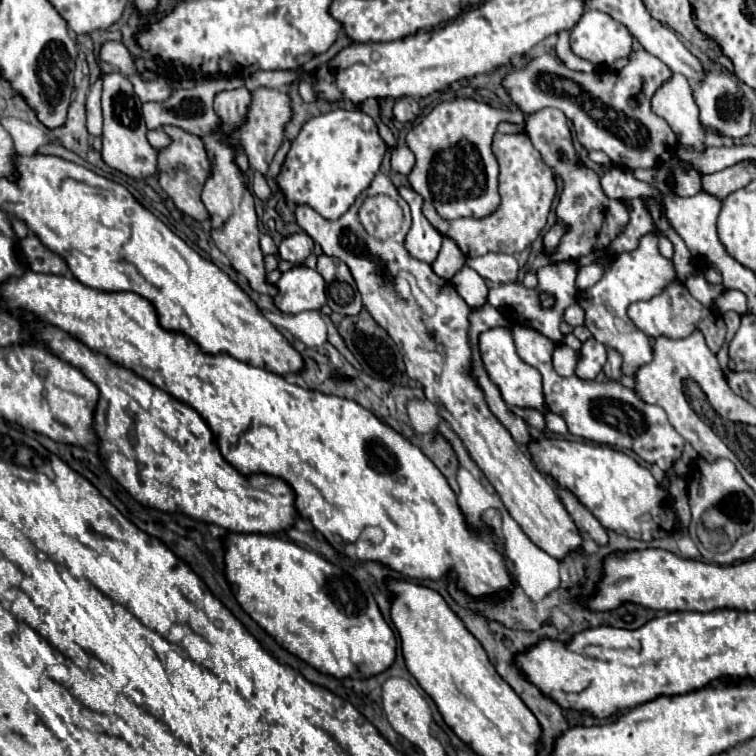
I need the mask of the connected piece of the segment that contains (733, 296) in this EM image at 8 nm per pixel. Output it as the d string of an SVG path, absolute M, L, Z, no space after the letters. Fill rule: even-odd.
M724 290L724 294L720 294L720 298L716 298L716 310L718 312L728 312L734 310L738 314L746 314L746 296L740 294L740 290Z

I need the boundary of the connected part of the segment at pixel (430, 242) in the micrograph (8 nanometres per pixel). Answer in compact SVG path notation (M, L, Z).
M398 188L412 210L412 228L406 236L406 250L422 262L432 264L440 252L442 234L422 214L422 198L412 188Z

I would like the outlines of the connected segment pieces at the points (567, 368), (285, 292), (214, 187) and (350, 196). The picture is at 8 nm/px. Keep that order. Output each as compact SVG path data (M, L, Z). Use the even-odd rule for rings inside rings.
M558 344L552 358L554 358L554 370L560 376L572 376L574 374L574 368L576 368L576 362L578 362L578 354L572 348L568 348L566 344Z
M304 264L284 272L276 286L278 294L274 296L274 302L284 314L320 310L326 304L324 278Z
M212 134L204 138L208 156L212 160L212 178L208 178L204 192L202 192L202 202L208 208L212 216L212 240L214 244L230 258L232 266L244 274L252 286L252 290L260 294L274 296L276 286L266 282L266 268L264 268L264 254L260 250L260 230L258 230L258 218L254 212L254 198L250 190L246 188L246 178L234 164L234 154L240 152L232 146L226 146L220 142L220 134Z
M332 110L304 124L292 140L290 152L278 174L278 186L292 204L308 204L328 220L340 218L376 176L386 142L380 138L374 120L360 110Z

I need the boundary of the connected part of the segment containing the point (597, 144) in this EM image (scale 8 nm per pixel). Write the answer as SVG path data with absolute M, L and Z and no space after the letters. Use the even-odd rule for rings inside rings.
M646 50L632 52L630 64L618 72L576 72L564 66L554 54L542 54L528 66L512 70L504 78L514 104L524 114L534 114L542 108L558 108L572 120L580 144L588 150L606 152L616 166L622 168L656 168L668 162L676 150L676 136L664 118L650 110L650 98L658 86L672 76L656 56Z

